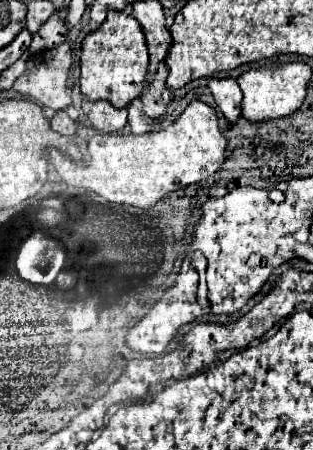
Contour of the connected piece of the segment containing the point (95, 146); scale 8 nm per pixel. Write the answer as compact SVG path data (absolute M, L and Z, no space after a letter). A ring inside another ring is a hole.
M193 99L185 111L165 129L143 135L93 135L89 161L57 161L63 181L71 187L89 189L111 203L149 209L167 193L199 183L213 175L225 161L227 139L219 133L215 109Z

